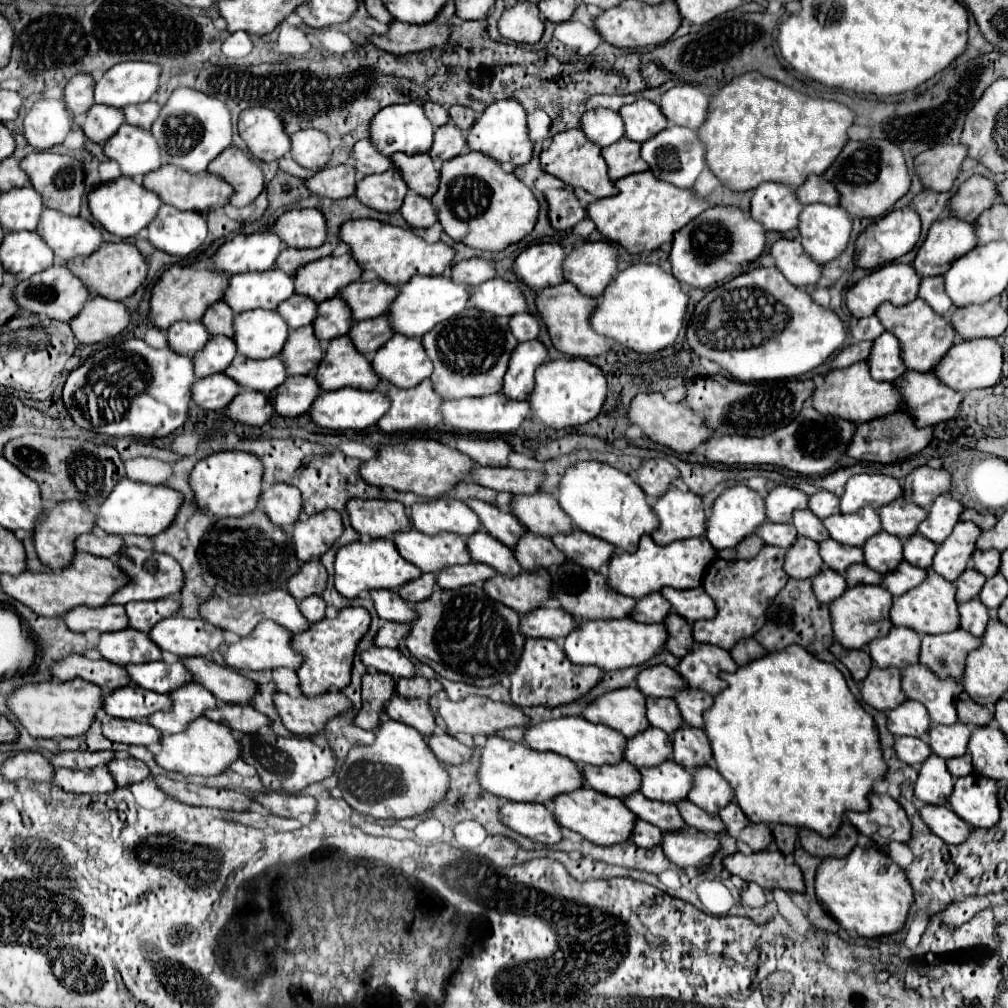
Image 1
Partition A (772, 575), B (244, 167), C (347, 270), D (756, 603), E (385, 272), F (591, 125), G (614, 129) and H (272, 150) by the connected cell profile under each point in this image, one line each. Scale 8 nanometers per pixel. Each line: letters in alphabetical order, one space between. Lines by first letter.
A D
B
C
E
F G
H

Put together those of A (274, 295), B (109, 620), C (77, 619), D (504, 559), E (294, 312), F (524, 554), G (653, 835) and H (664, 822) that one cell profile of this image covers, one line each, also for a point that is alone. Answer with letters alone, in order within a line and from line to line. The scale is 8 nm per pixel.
A
B C
D
E
F
G
H

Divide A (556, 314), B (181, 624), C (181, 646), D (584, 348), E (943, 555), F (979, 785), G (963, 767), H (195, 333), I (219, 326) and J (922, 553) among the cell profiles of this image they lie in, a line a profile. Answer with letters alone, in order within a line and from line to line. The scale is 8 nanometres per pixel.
A D
B C
E
F
G
H
I
J

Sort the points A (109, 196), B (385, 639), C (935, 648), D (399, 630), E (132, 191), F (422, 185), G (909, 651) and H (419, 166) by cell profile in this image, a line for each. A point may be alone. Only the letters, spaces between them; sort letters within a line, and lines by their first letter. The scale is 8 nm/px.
A E
B D
C
F H
G

